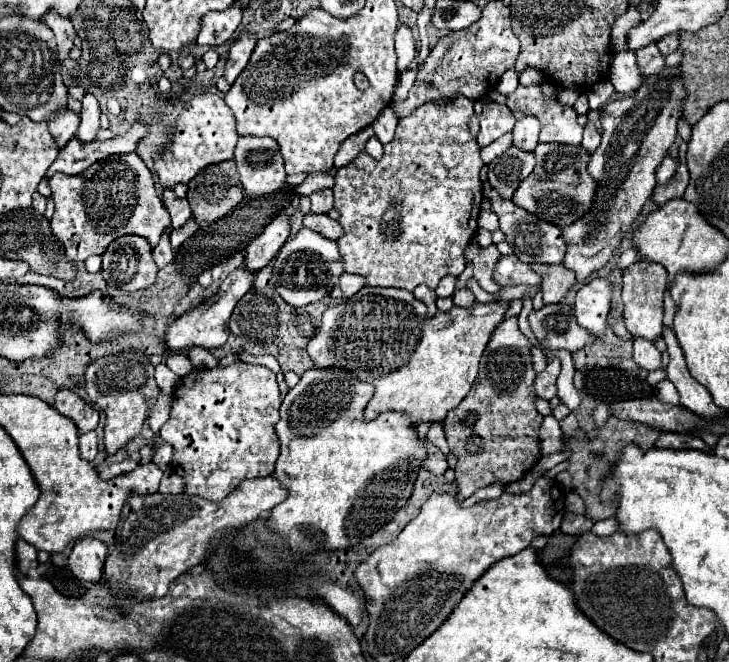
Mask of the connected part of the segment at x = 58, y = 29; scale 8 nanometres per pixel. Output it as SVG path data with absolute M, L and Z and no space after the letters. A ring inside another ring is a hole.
M50 9L46 15L44 15L44 23L54 31L56 35L56 41L58 41L58 57L60 61L64 61L72 49L72 39L76 35L76 29L72 25L72 21L68 17L62 17L58 15L54 9Z

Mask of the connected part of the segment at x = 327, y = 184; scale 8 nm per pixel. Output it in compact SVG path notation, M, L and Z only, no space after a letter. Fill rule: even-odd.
M310 173L304 183L300 183L294 193L296 195L306 195L310 197L312 193L316 191L322 191L322 189L332 189L334 187L334 175L328 175L328 173Z

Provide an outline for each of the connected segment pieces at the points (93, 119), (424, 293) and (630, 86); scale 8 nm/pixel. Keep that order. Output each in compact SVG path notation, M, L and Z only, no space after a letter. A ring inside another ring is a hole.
M86 93L82 99L82 121L76 131L76 137L80 143L92 143L96 139L96 133L100 129L100 107L92 93Z
M418 285L418 287L414 289L414 297L428 307L428 315L434 315L434 313L436 313L436 295L434 295L434 291L432 291L430 287Z
M618 51L612 57L610 63L610 73L608 73L610 83L614 85L614 89L622 95L634 93L640 83L642 83L642 71L638 71L638 63L636 63L636 53L634 51Z

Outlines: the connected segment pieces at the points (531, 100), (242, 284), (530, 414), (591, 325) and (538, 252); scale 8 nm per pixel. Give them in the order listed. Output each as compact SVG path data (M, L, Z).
M530 85L506 95L506 105L516 119L534 115L540 119L542 143L570 143L580 145L582 127L576 123L576 111L570 105L558 103L554 97L544 97L540 85Z
M242 267L242 271L232 271L220 285L220 289L212 295L212 301L202 303L186 313L182 313L178 319L174 319L174 323L168 327L168 335L166 335L166 345L170 351L180 351L180 349L190 349L194 345L204 347L204 349L214 349L214 347L222 347L228 339L228 319L236 307L236 303L250 291L252 287L250 279L250 271L248 267Z
M510 317L498 325L480 361L480 375L464 401L444 419L450 451L458 457L456 487L458 497L468 499L474 491L500 481L522 479L540 459L538 429L544 415L536 409L534 369L530 343L518 329L518 319Z
M594 277L588 283L584 283L576 293L574 303L576 321L594 337L604 333L606 315L610 307L612 307L612 287L606 279Z
M484 183L482 193L484 193L484 199L490 201L492 211L498 215L500 229L506 235L506 243L514 249L514 255L518 255L518 259L522 259L524 263L562 263L564 253L566 253L566 243L562 239L560 227L554 227L546 221L540 221L538 217L530 215L522 207L514 205L512 199L500 197L496 193L496 189L492 189L490 183Z

